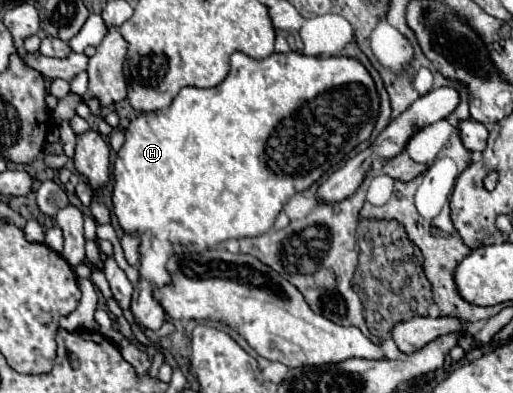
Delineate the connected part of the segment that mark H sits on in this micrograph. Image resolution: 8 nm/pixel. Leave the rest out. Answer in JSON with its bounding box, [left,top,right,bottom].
[113,52,379,330]

